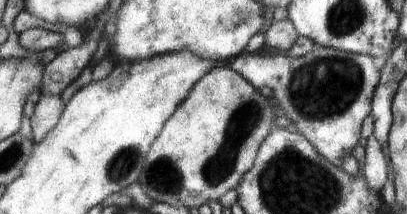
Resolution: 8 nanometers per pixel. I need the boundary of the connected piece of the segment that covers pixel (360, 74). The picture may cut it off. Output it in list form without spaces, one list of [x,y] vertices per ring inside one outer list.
[[[316,44],[310,53],[299,58],[252,52],[239,55],[231,65],[241,74],[247,73],[256,87],[270,87],[274,101],[280,103],[284,115],[292,121],[292,128],[305,135],[320,155],[340,166],[342,158],[351,154],[358,143],[360,125],[370,115],[370,103],[385,63],[381,57]]]

